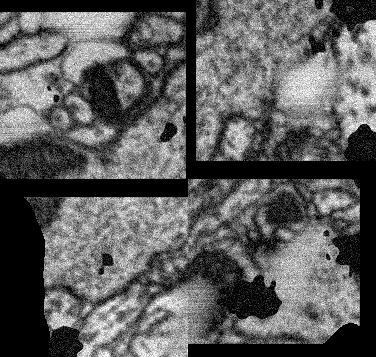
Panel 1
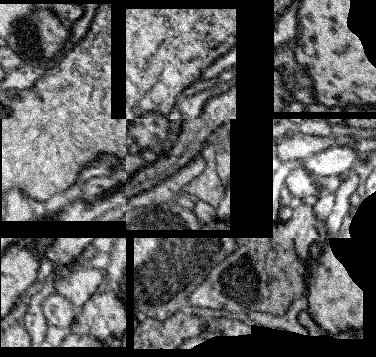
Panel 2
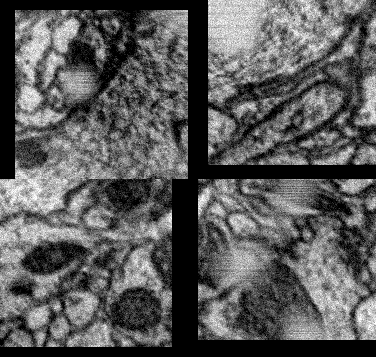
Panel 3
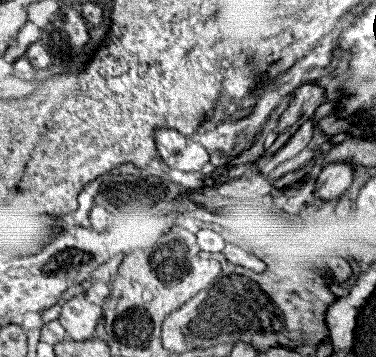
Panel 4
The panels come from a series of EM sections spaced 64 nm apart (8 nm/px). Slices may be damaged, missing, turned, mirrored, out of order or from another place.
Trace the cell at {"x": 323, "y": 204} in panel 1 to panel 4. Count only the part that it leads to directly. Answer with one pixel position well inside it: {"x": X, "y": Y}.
{"x": 335, "y": 179}

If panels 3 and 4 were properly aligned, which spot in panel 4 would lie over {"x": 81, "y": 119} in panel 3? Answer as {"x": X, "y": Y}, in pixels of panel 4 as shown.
{"x": 53, "y": 100}

